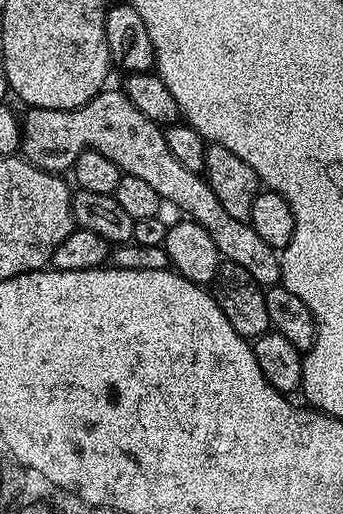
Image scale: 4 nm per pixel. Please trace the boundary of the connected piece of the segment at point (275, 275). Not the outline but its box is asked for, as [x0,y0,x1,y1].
[21,90,280,286]

